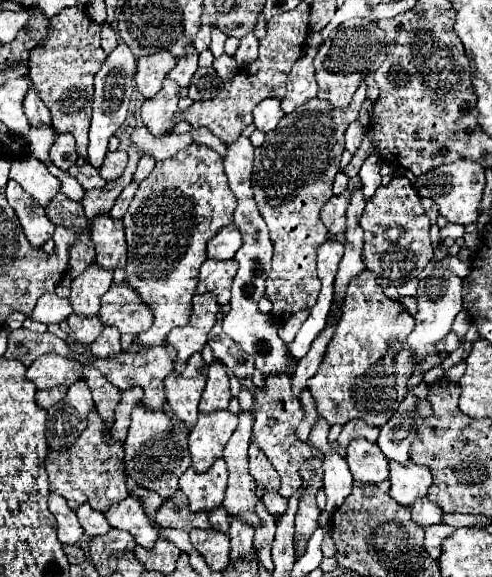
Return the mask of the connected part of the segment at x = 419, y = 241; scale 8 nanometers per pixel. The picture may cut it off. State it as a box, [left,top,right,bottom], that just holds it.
[361,177,433,287]

